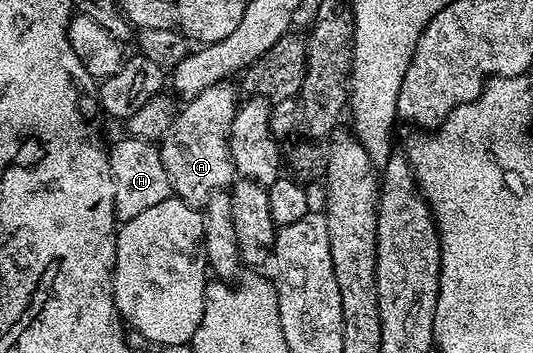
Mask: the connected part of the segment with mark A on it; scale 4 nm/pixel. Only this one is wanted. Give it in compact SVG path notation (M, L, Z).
M222 82L204 89L188 99L176 111L175 120L161 138L159 157L169 174L171 191L186 204L203 206L215 191L226 189L236 179L235 164L231 161L229 138L237 111L235 92L230 83Z

